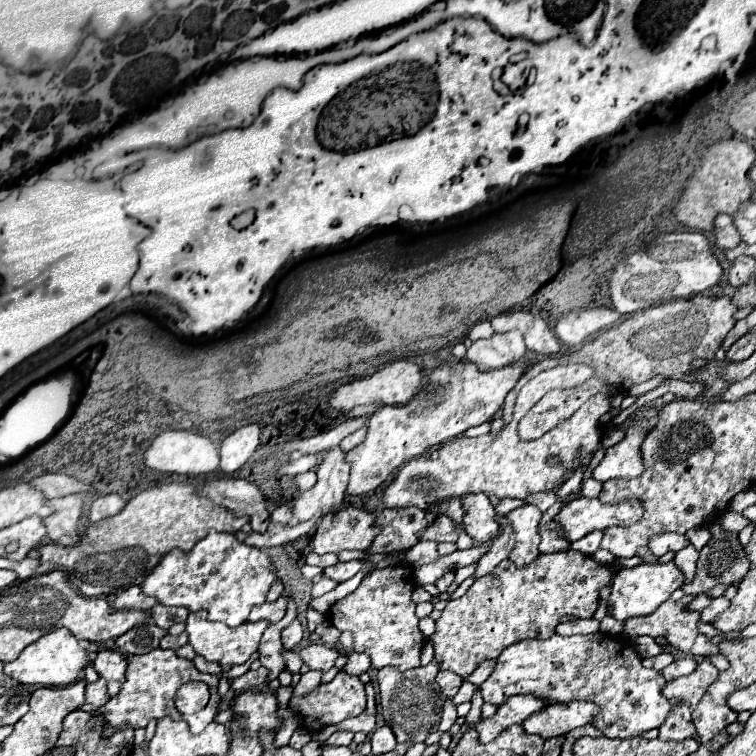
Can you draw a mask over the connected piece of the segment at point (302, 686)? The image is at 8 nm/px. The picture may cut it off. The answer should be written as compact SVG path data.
M308 671L300 677L298 685L294 687L294 697L302 697L302 695L308 695L312 693L318 685L320 685L320 677L322 677L322 671Z

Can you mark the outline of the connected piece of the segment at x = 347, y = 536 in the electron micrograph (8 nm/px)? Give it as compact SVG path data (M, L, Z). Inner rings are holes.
M350 505L322 517L312 545L318 555L340 553L344 549L366 551L378 533L380 527L376 525L376 517L370 511Z

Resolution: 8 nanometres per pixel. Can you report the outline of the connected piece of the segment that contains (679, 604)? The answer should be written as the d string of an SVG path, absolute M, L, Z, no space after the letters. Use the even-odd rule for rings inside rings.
M682 589L675 591L670 601L666 601L664 605L660 605L654 613L646 615L646 617L634 617L634 619L626 619L624 621L624 633L634 639L640 635L650 635L650 637L660 637L664 635L668 639L668 643L682 651L684 655L692 655L692 657L710 657L710 655L722 655L720 653L720 645L712 643L712 637L702 635L698 631L698 621L700 621L700 614L696 611L686 611L686 607L696 595L687 595Z

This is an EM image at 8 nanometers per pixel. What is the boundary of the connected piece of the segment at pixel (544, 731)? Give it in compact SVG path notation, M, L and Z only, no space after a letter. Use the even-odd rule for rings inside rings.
M572 701L562 705L548 705L546 709L532 713L524 723L526 733L542 735L544 739L564 735L576 727L584 727L598 713L598 707L586 701Z

